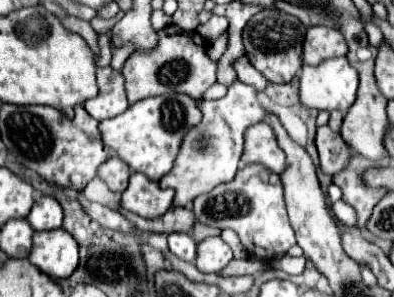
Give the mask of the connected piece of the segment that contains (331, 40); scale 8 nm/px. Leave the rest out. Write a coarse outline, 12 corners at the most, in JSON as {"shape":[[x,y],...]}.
{"shape":[[331,25],[309,27],[303,65],[347,55],[347,43]]}

